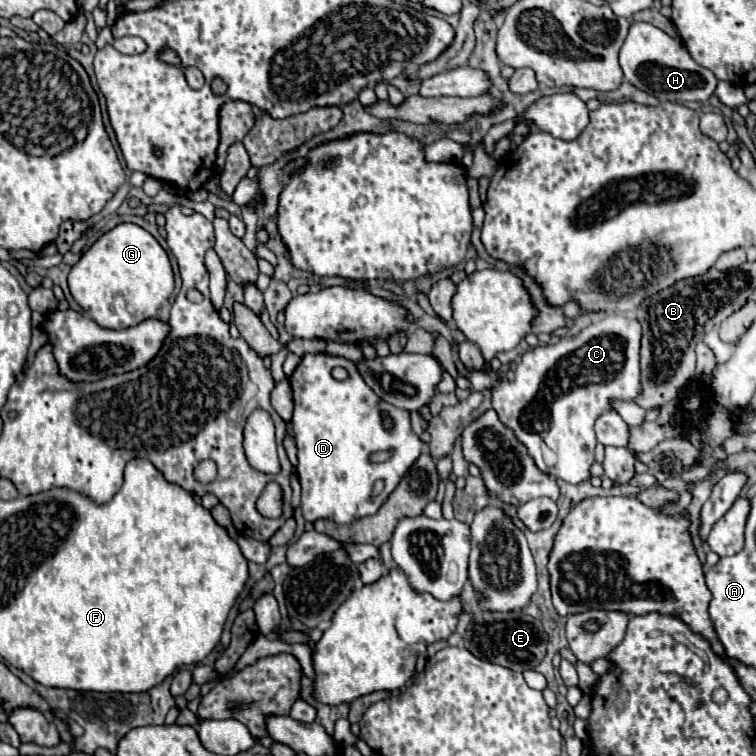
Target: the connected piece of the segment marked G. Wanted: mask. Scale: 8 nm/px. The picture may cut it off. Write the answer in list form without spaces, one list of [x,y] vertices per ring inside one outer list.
[[[121,223],[115,229],[107,231],[99,241],[95,241],[91,249],[85,251],[83,257],[73,265],[69,273],[69,289],[79,307],[97,325],[105,329],[125,329],[157,315],[159,307],[173,293],[173,271],[165,249],[157,243],[157,239],[151,233],[147,233],[143,227],[135,223]]]

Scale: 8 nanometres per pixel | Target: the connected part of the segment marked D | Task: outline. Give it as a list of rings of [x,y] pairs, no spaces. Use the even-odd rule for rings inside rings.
[[[327,353],[303,355],[301,363],[289,377],[289,383],[294,401],[291,429],[299,459],[297,475],[301,481],[300,509],[303,517],[307,521],[333,519],[337,523],[351,523],[365,515],[373,515],[421,455],[423,443],[411,431],[409,413],[379,399],[371,387],[367,387],[357,367],[343,357],[331,357]],[[333,367],[345,367],[348,378],[345,381],[333,379]],[[379,411],[391,413],[395,421],[391,431],[383,429]],[[389,447],[395,449],[395,455],[389,461],[379,465],[367,461],[371,453]],[[377,477],[385,483],[385,489],[371,501]]]

